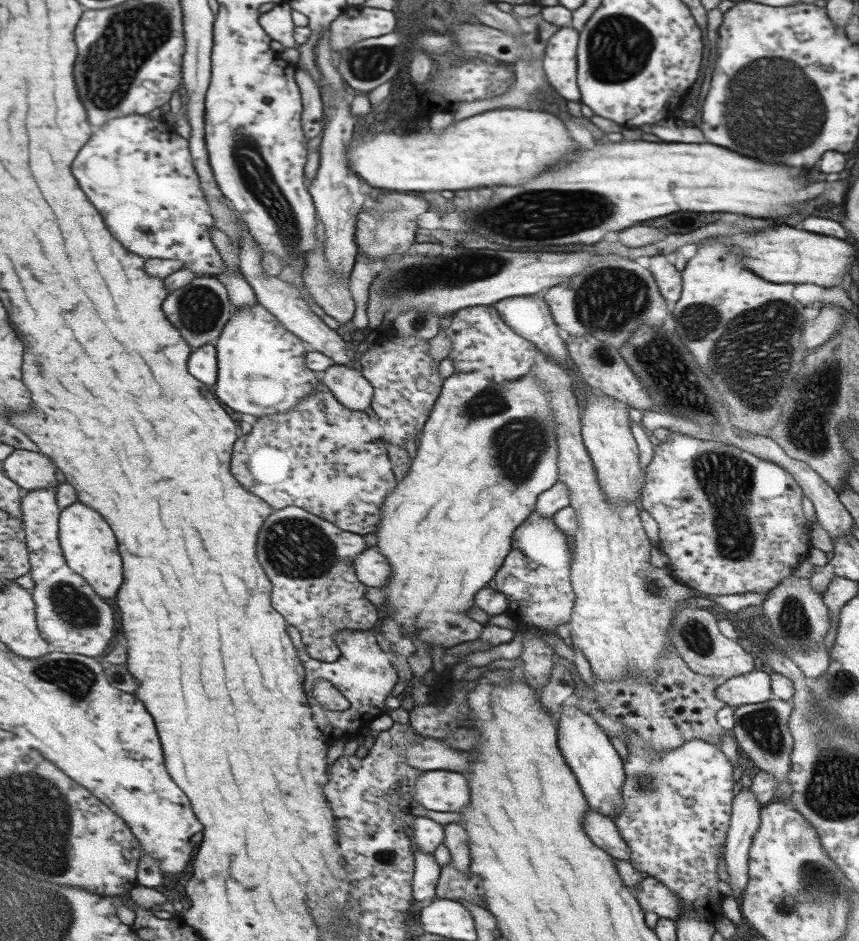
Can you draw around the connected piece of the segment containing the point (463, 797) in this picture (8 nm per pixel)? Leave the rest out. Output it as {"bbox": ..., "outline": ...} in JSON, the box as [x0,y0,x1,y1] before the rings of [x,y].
{"bbox":[414,771,471,814],"outline":[[[425,771],[415,789],[414,800],[427,810],[460,814],[471,804],[471,786],[463,773]]]}

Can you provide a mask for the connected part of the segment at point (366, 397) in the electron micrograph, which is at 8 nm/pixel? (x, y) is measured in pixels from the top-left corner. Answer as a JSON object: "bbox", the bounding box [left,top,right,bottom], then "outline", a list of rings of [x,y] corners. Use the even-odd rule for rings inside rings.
{"bbox":[323,364,375,410],"outline":[[[336,364],[323,373],[323,380],[350,410],[372,406],[375,390],[358,366]]]}

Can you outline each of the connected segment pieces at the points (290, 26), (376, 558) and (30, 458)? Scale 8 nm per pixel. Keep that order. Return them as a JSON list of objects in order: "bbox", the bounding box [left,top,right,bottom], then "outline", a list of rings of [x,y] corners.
[{"bbox":[261,1,299,48],"outline":[[[287,1],[263,14],[261,18],[261,23],[265,26],[268,34],[274,40],[282,43],[285,48],[297,48],[299,45],[295,35],[297,26],[292,18],[292,10],[291,1]]]},{"bbox":[355,546,392,588],"outline":[[[376,546],[362,551],[362,556],[355,558],[355,571],[363,583],[374,588],[382,588],[392,574],[390,562],[380,554],[380,549]]]},{"bbox":[5,449,60,492],"outline":[[[16,449],[5,460],[7,476],[18,481],[27,492],[36,489],[60,487],[56,471],[59,469],[52,458],[41,452]]]}]

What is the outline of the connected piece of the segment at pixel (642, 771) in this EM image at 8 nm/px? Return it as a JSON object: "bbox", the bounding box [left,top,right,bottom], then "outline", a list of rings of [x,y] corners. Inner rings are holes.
{"bbox":[613,734,734,920],"outline":[[[630,734],[627,760],[623,760],[626,779],[622,787],[622,811],[613,822],[618,827],[624,842],[630,847],[629,862],[632,866],[650,877],[662,881],[669,889],[676,893],[681,900],[679,918],[701,918],[702,920],[717,920],[723,916],[721,903],[725,896],[714,896],[718,890],[718,862],[724,854],[726,832],[729,832],[730,814],[733,814],[732,800],[734,798],[734,768],[724,752],[704,740],[690,740],[676,750],[662,752],[653,759],[648,750],[643,749],[640,736]]]}

